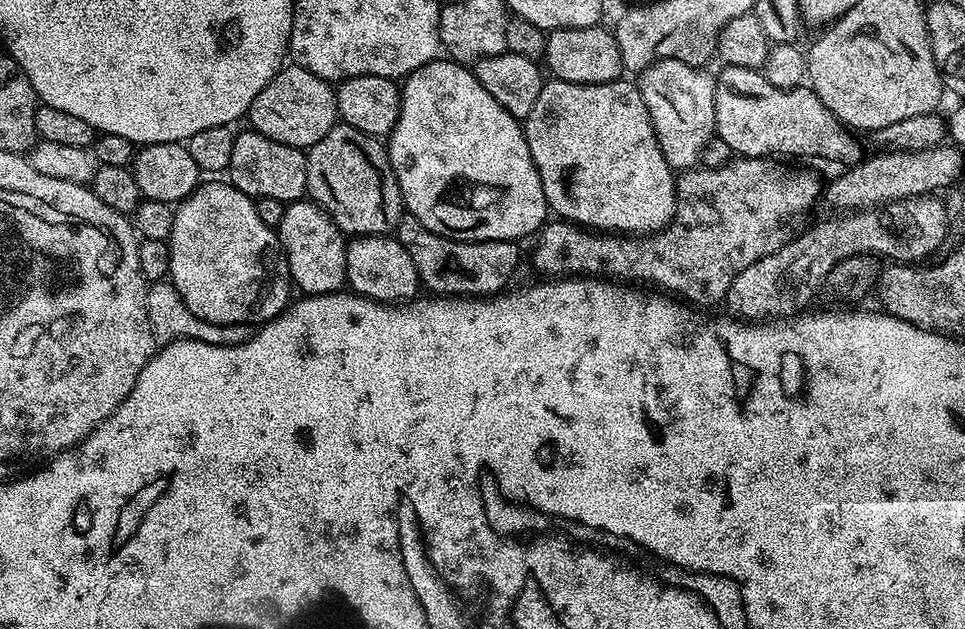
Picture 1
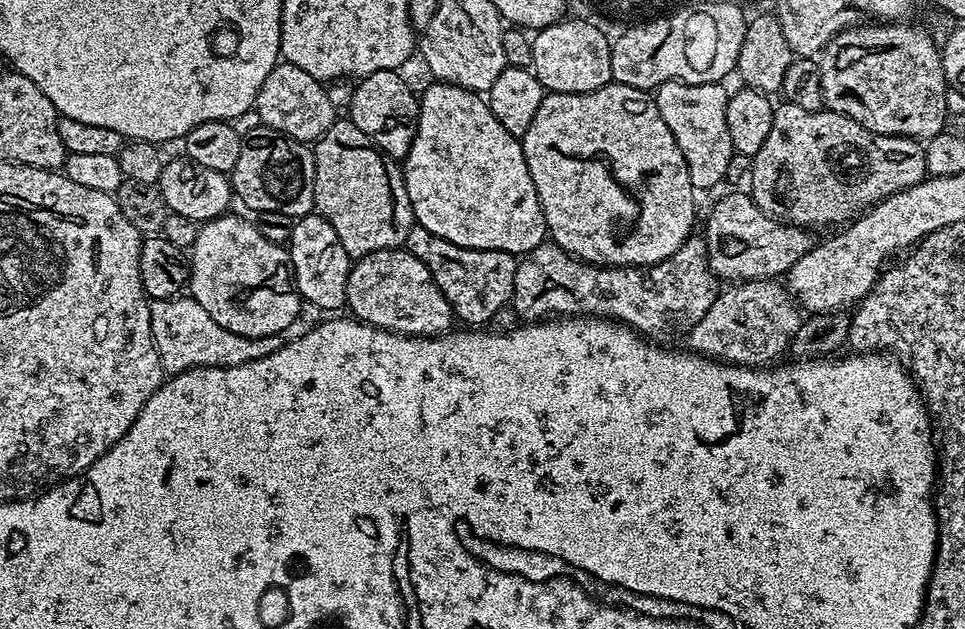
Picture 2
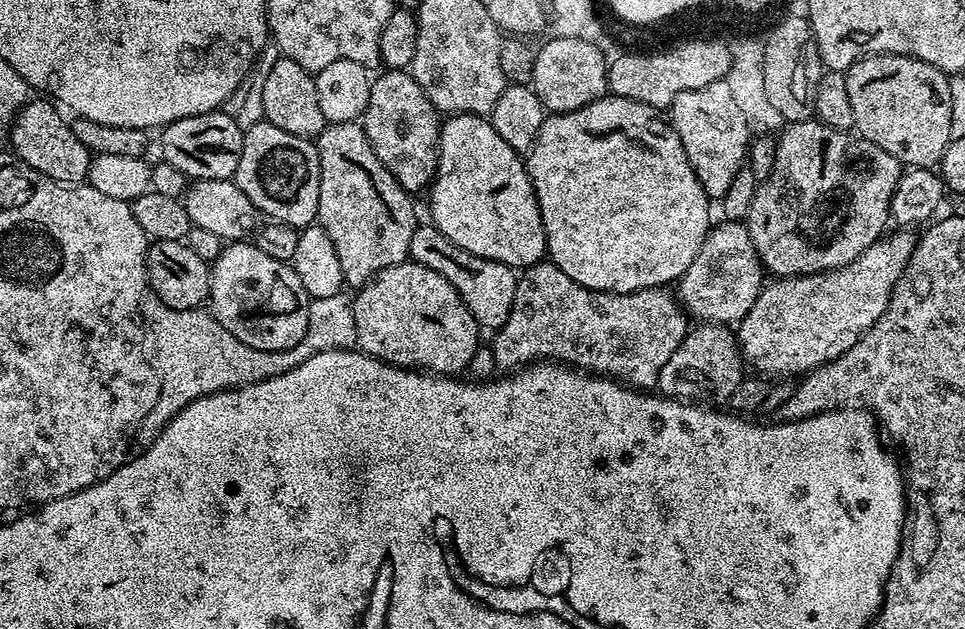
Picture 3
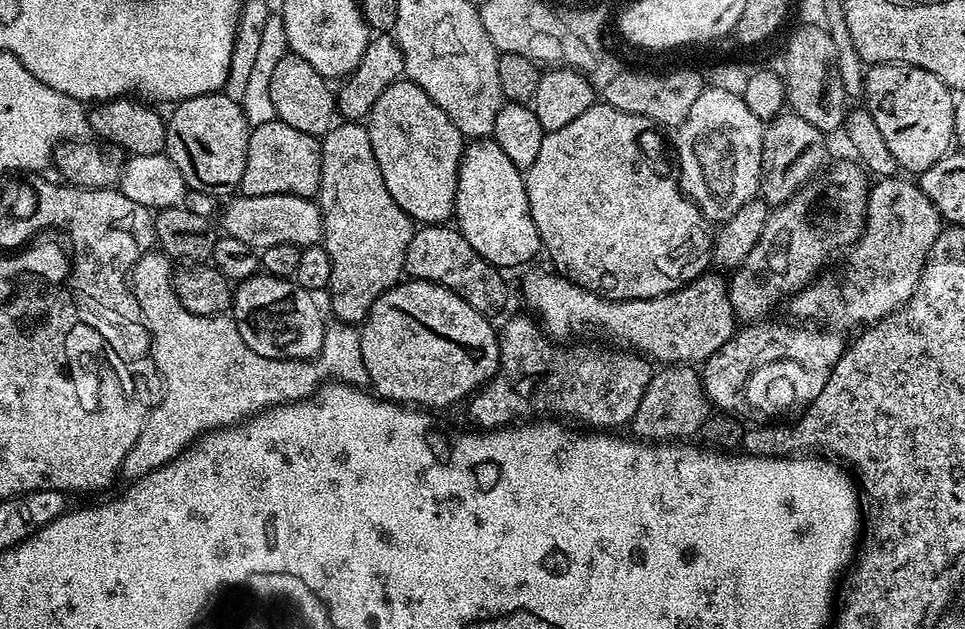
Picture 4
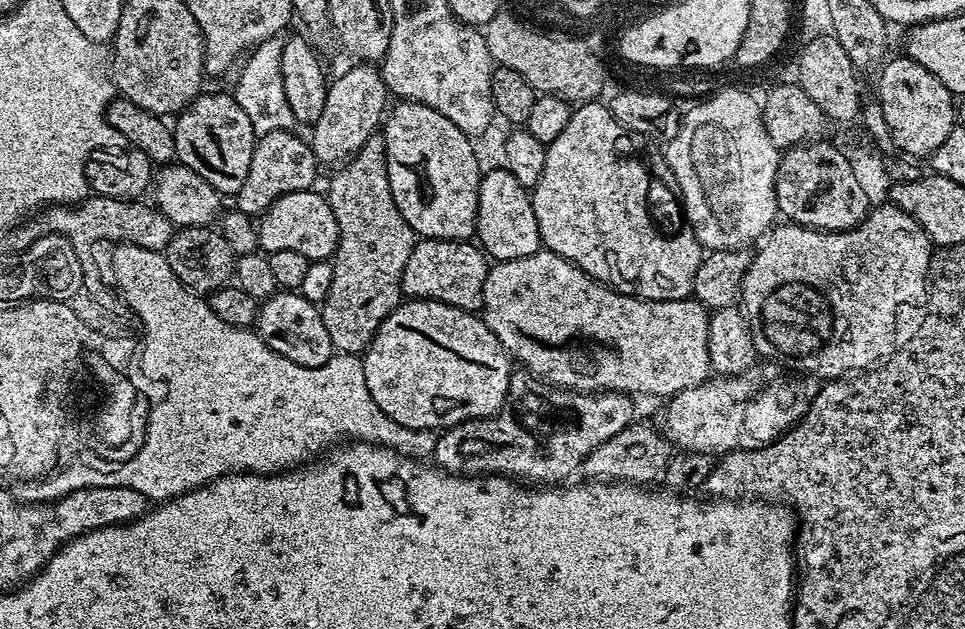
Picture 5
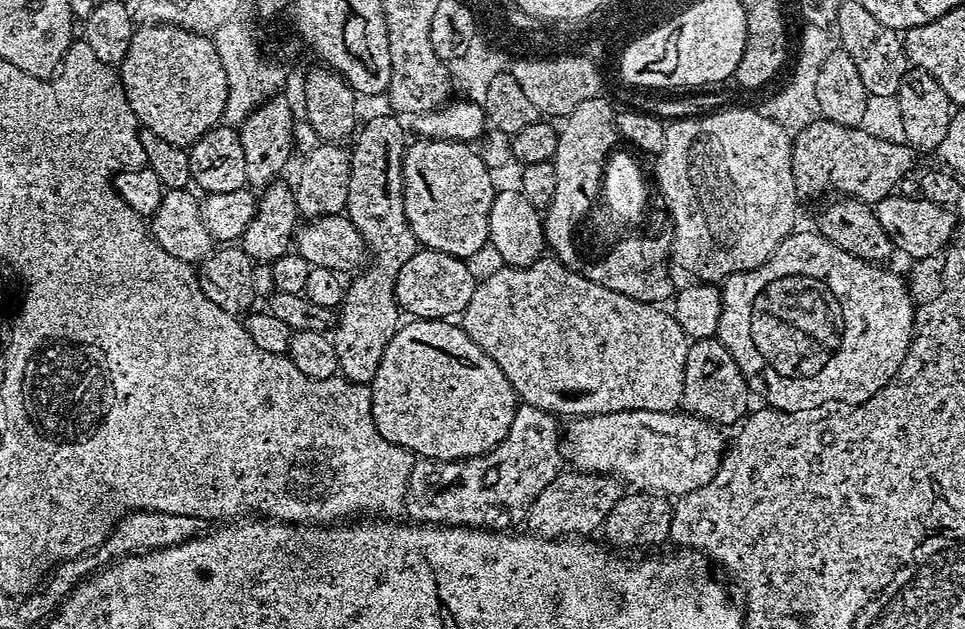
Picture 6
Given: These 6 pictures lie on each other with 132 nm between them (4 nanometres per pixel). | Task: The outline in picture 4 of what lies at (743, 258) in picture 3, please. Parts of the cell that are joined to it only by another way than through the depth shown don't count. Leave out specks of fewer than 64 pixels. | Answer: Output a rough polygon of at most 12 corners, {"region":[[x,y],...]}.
{"region":[[555,271],[524,280],[545,336],[605,332],[664,366],[732,339],[725,277],[610,300]]}

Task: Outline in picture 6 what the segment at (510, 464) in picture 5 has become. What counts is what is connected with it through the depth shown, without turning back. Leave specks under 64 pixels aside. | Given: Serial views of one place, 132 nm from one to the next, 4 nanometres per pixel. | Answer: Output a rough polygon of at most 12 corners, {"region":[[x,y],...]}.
{"region":[[521,403],[498,446],[417,458],[412,522],[508,530],[562,470],[562,424]]}

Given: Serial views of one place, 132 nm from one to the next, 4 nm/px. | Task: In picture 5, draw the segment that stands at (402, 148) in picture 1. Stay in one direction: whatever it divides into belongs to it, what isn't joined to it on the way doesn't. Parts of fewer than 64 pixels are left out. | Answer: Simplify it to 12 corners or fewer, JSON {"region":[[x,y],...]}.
{"region":[[481,175],[474,236],[496,262],[541,251],[529,189]]}

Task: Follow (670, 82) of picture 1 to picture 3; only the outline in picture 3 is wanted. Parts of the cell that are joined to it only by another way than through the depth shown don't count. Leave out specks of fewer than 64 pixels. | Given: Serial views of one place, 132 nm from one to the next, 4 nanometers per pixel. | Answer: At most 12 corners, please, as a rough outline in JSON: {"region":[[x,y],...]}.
{"region":[[726,80],[678,94],[670,123],[710,198],[750,144]]}

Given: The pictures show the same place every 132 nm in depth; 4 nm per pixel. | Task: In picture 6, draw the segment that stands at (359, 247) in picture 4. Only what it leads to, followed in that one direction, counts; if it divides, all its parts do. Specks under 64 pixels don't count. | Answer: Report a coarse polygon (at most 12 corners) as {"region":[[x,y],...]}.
{"region":[[363,121],[346,215],[370,259],[330,339],[371,385],[402,323],[398,270],[418,250],[404,209],[404,128]]}

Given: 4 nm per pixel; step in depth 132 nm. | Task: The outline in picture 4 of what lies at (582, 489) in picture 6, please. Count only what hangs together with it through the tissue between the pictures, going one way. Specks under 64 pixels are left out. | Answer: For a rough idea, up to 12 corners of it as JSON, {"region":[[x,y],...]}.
{"region":[[664,366],[630,422],[645,442],[692,438],[709,415],[701,373]]}

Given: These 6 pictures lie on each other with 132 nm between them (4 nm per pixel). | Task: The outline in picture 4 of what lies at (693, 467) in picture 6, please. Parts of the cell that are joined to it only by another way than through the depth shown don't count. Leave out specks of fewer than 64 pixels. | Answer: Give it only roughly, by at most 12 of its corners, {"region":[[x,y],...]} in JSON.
{"region":[[743,325],[703,361],[704,394],[728,413],[744,372],[772,356],[832,364],[846,340],[820,326]]}

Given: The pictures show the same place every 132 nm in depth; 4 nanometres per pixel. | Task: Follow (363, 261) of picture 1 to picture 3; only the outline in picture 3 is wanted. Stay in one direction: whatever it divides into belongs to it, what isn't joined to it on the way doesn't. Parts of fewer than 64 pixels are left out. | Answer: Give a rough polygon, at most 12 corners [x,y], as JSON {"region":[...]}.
{"region":[[415,262],[352,296],[359,351],[455,377],[482,329]]}

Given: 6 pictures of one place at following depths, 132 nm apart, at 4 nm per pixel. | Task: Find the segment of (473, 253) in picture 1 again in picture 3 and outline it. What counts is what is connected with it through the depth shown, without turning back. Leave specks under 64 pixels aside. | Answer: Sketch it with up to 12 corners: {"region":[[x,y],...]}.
{"region":[[417,223],[408,254],[442,274],[481,329],[504,325],[517,269]]}

